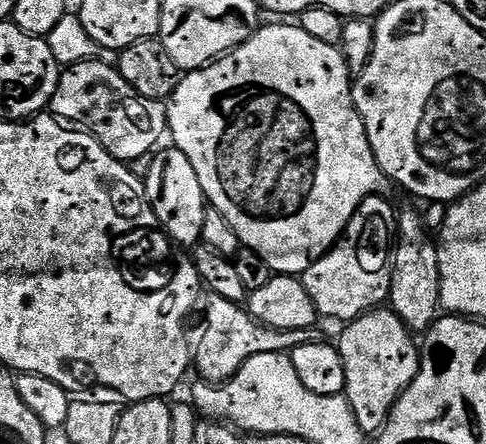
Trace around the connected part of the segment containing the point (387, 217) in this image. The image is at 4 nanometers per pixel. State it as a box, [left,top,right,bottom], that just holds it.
[301,196,398,325]

